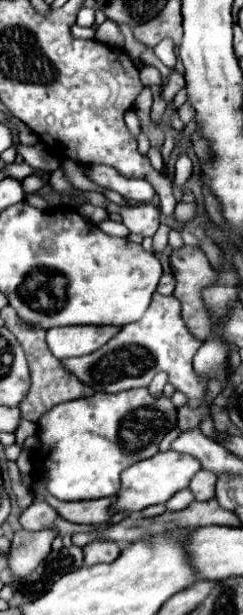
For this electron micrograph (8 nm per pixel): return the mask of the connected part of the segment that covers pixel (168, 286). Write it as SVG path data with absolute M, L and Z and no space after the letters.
M163 274L159 280L159 286L157 286L157 292L159 294L173 294L173 290L175 290L173 274Z

